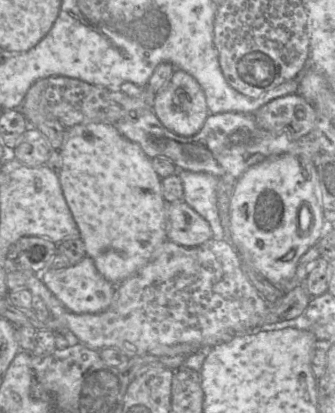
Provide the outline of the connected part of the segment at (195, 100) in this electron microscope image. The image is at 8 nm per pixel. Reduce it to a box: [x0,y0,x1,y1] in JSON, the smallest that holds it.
[153,68,210,137]

